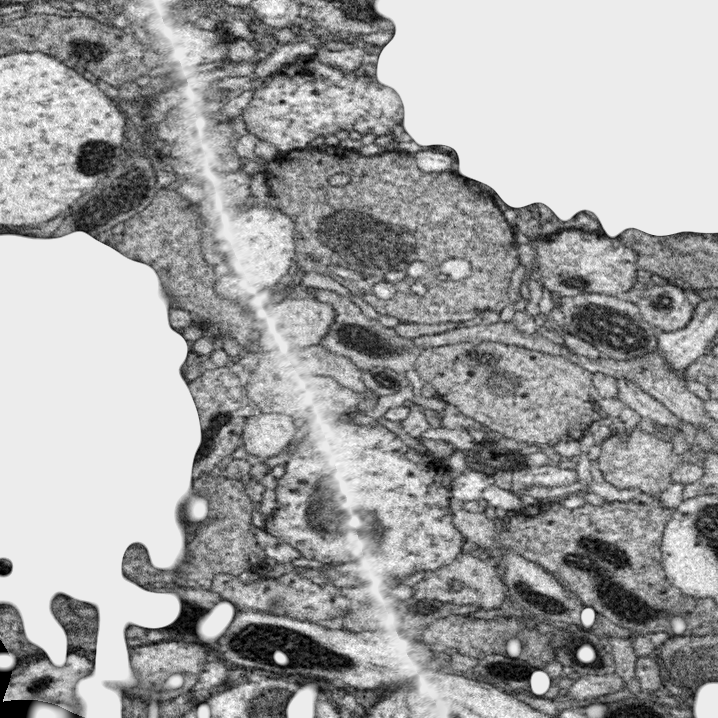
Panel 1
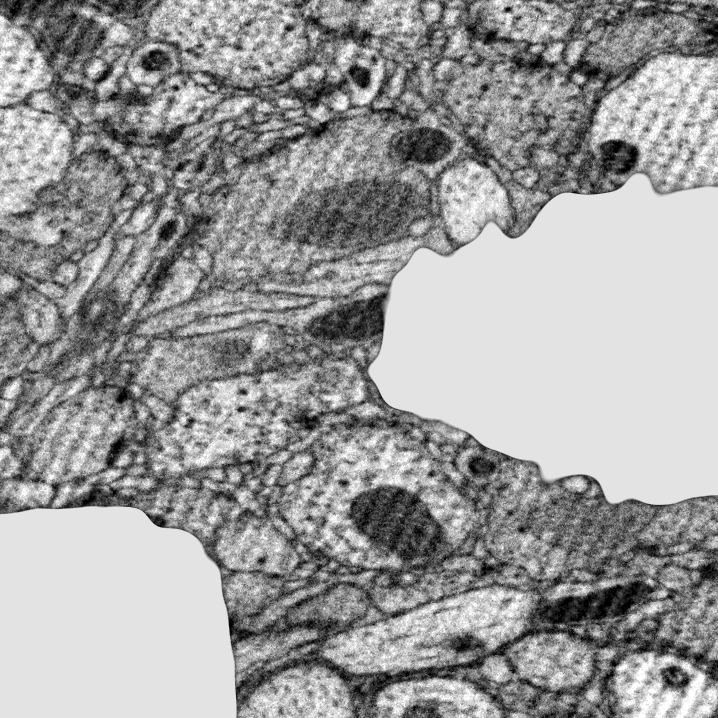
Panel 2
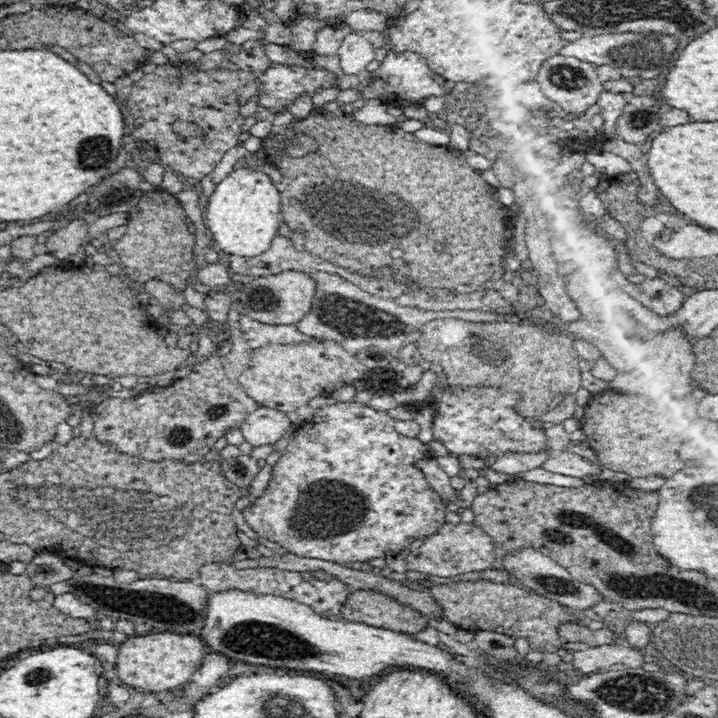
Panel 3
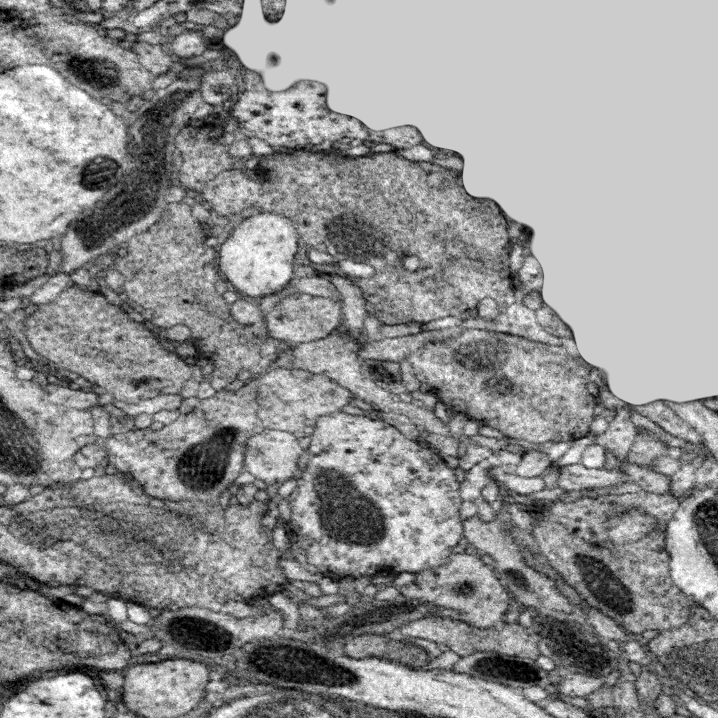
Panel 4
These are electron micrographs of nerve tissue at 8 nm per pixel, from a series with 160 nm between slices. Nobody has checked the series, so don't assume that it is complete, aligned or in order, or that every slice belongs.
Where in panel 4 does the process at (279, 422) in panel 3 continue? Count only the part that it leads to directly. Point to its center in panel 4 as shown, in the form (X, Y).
(272, 457)

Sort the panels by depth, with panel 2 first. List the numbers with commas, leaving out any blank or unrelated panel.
2, 3, 1, 4

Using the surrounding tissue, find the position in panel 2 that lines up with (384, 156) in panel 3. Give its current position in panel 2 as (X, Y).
(328, 165)

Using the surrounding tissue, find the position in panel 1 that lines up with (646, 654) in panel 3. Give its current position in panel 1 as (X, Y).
(655, 673)

